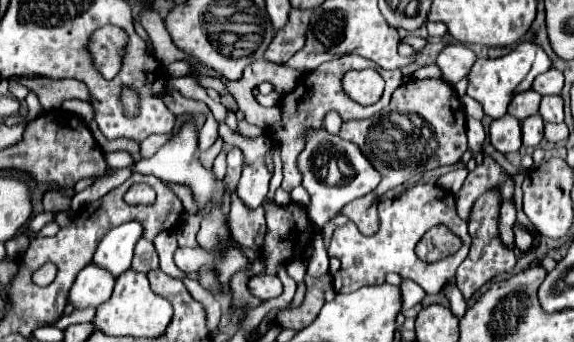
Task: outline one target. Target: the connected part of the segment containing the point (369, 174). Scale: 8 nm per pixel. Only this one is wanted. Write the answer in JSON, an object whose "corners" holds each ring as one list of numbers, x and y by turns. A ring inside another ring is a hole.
{"corners":[[326,128,304,132,304,150,298,156,298,168,302,172,302,186,310,194,308,216,318,228,338,216,348,202,372,192,380,182,380,174,368,164,360,148,348,140,340,140,338,134,330,134]]}

